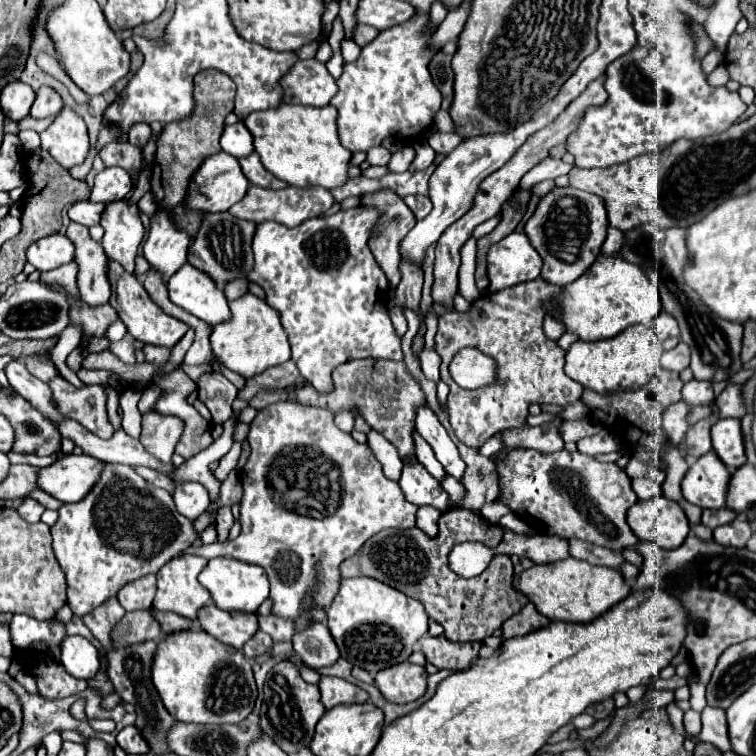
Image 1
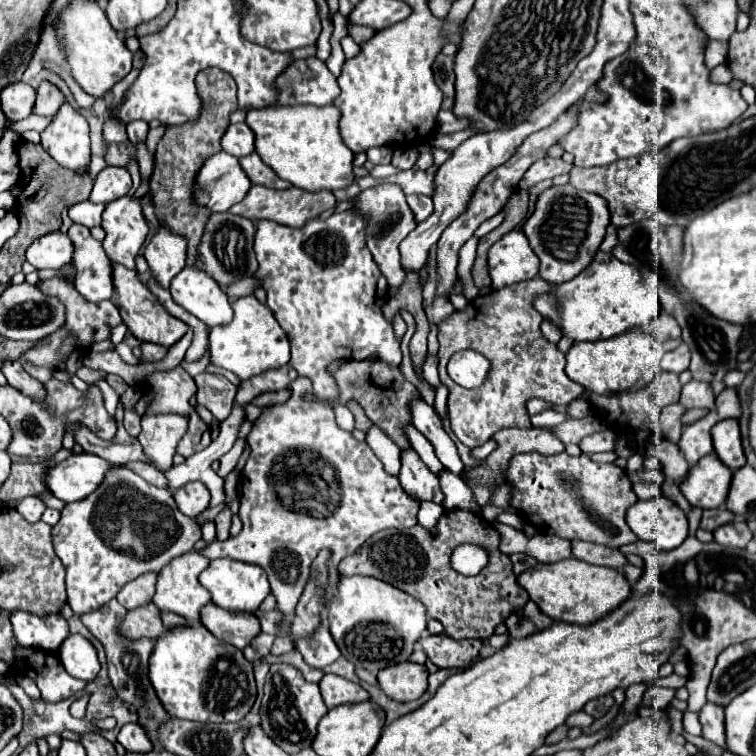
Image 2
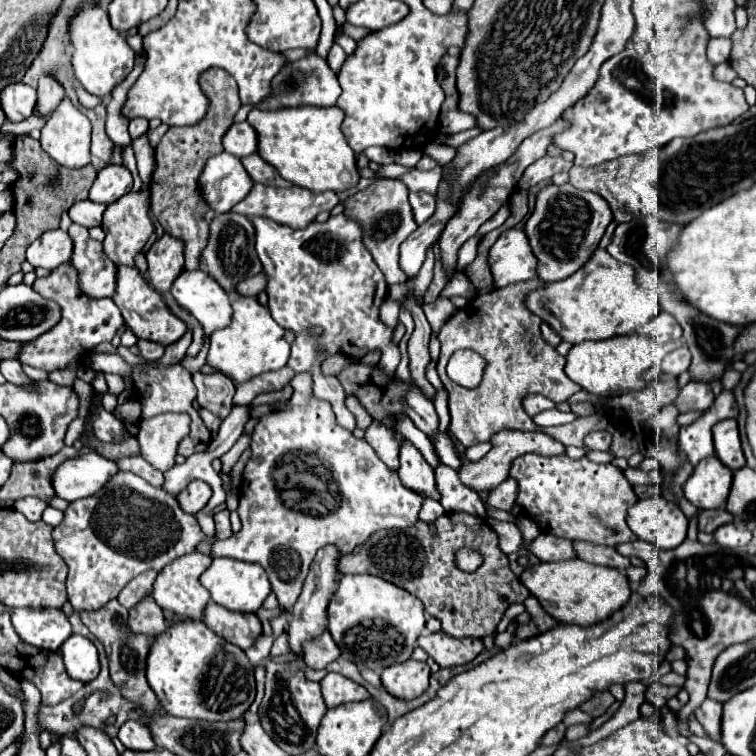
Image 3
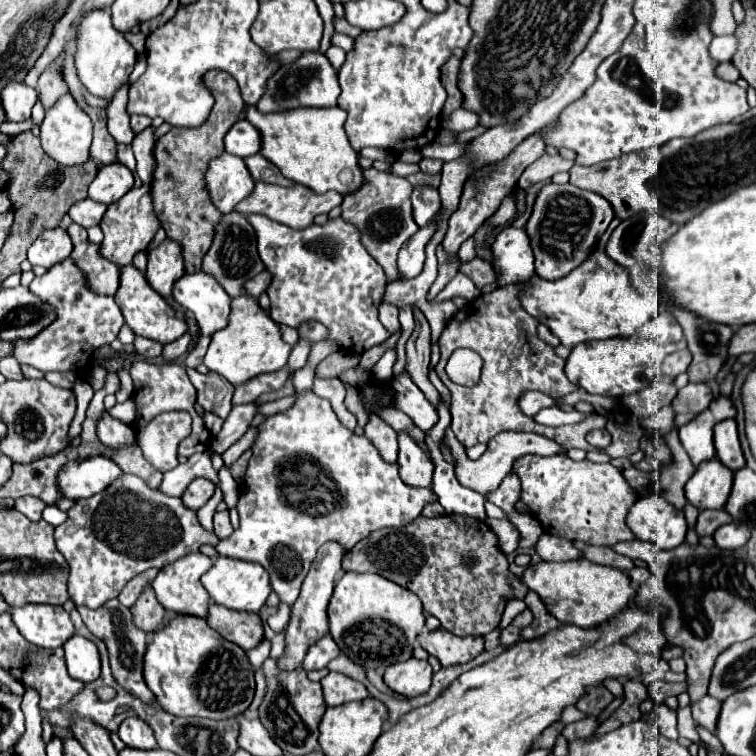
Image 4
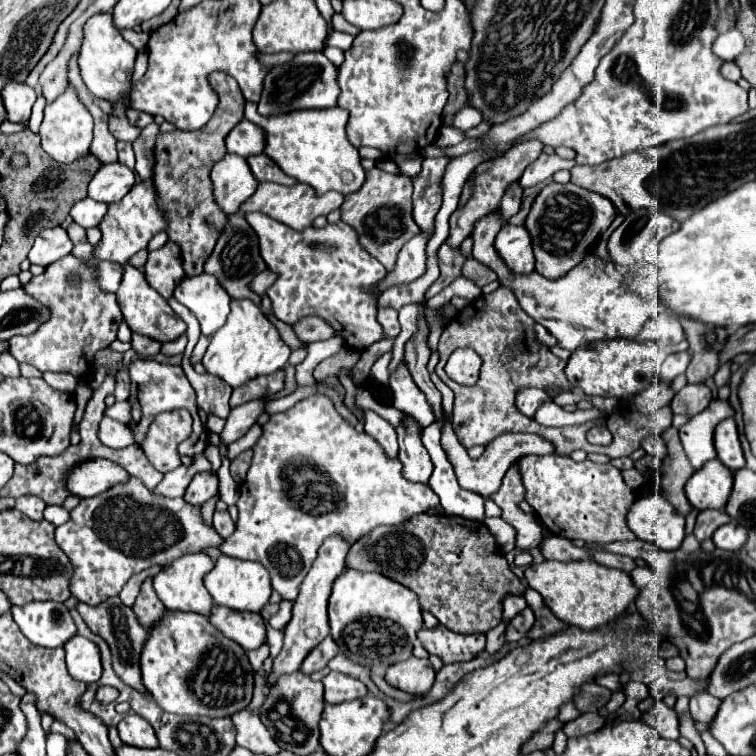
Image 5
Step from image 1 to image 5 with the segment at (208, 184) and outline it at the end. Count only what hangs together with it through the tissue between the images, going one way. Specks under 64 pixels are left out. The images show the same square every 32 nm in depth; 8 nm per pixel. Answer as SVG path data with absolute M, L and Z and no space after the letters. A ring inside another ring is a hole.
M226 154L212 168L214 196L226 214L236 214L240 206L258 190L258 180L246 162L236 154Z

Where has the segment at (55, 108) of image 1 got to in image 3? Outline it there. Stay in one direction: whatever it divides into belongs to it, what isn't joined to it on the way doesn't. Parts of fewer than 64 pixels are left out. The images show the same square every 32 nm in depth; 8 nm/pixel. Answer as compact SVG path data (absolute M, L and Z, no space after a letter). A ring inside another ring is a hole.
M44 74L38 82L38 108L44 116L56 108L56 104L64 98L64 86L50 74Z

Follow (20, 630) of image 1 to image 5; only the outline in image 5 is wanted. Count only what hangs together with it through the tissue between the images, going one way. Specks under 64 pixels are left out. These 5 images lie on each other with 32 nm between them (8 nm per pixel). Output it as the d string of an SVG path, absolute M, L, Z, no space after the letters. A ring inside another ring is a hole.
M40 600L26 606L14 606L12 616L22 634L36 646L58 648L64 646L78 628L70 616L70 610L62 602Z

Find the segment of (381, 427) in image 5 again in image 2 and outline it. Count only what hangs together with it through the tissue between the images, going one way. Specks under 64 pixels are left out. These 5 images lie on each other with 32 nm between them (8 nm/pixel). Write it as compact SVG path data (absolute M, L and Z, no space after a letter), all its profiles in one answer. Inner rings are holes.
M372 426L366 432L366 442L376 452L376 456L382 460L386 472L398 474L400 470L400 448L394 444L394 440L378 426Z

